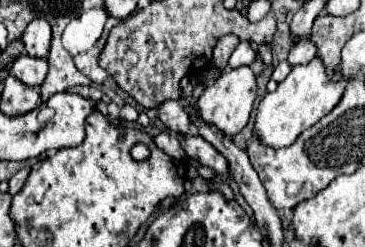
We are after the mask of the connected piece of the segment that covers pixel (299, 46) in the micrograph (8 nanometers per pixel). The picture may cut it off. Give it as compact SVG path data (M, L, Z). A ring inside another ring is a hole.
M307 37L307 39L297 41L297 43L291 47L289 63L291 63L291 65L305 65L305 63L309 63L315 55L317 55L317 49L313 47L311 39Z

